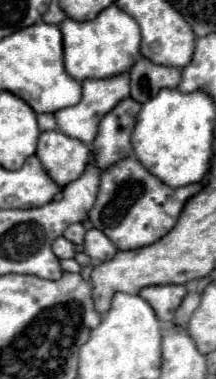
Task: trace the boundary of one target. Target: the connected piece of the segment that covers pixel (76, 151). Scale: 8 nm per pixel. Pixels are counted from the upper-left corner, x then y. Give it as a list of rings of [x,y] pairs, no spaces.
[[[59,130],[41,132],[37,144],[37,156],[45,164],[45,170],[57,184],[65,186],[69,180],[77,180],[85,170],[85,156],[89,156],[89,146],[77,138],[65,136]]]

